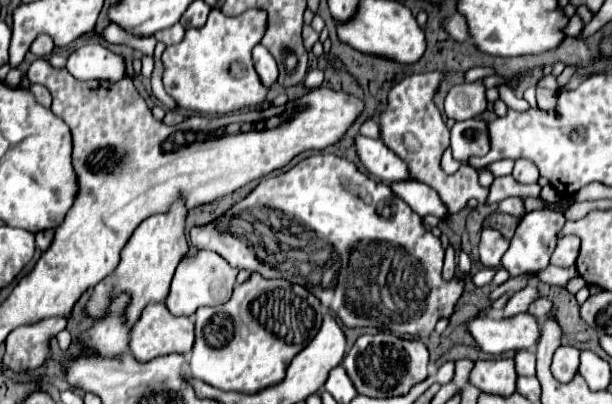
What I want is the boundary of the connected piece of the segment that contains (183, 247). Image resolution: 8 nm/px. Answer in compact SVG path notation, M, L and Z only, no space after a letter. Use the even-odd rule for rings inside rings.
M177 200L167 214L157 214L141 222L139 228L133 232L133 236L129 238L129 242L125 244L125 248L121 250L119 266L93 288L91 298L83 308L83 314L89 316L91 320L101 320L107 312L109 302L117 294L127 294L129 306L125 308L125 326L133 328L147 304L165 302L173 272L187 252L185 216L187 216L187 208L181 200Z

